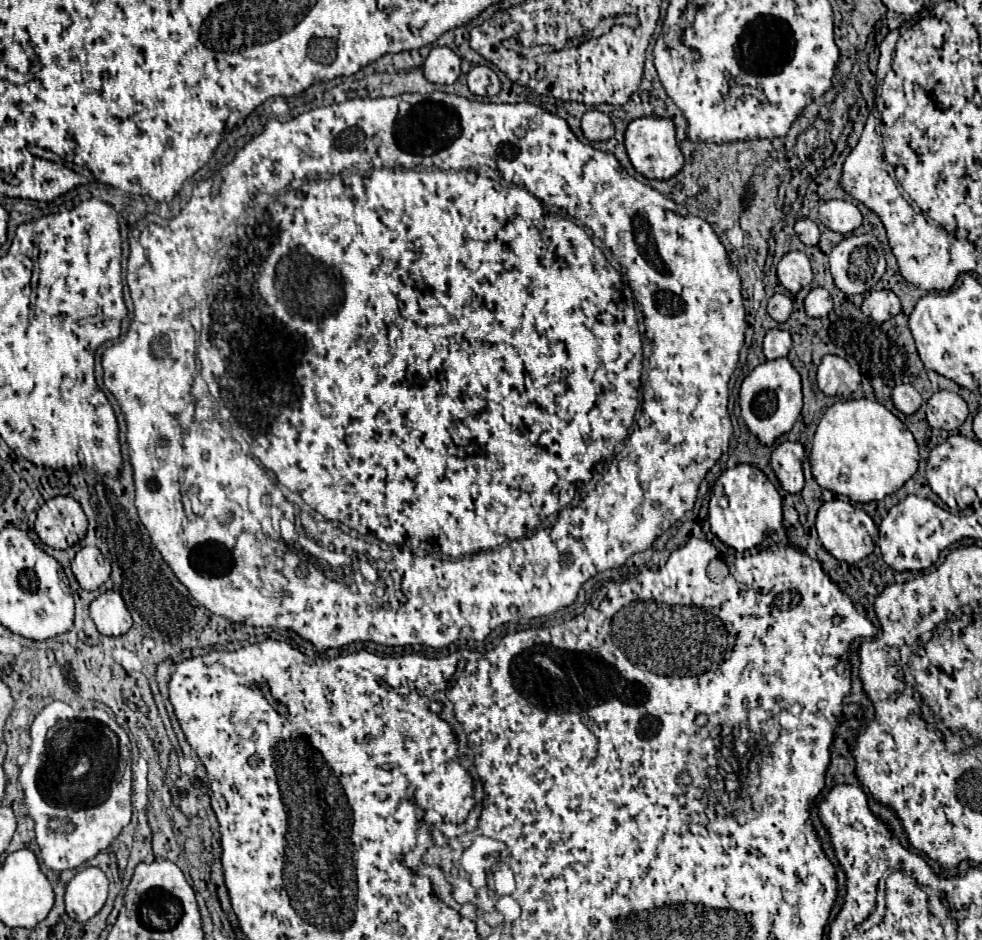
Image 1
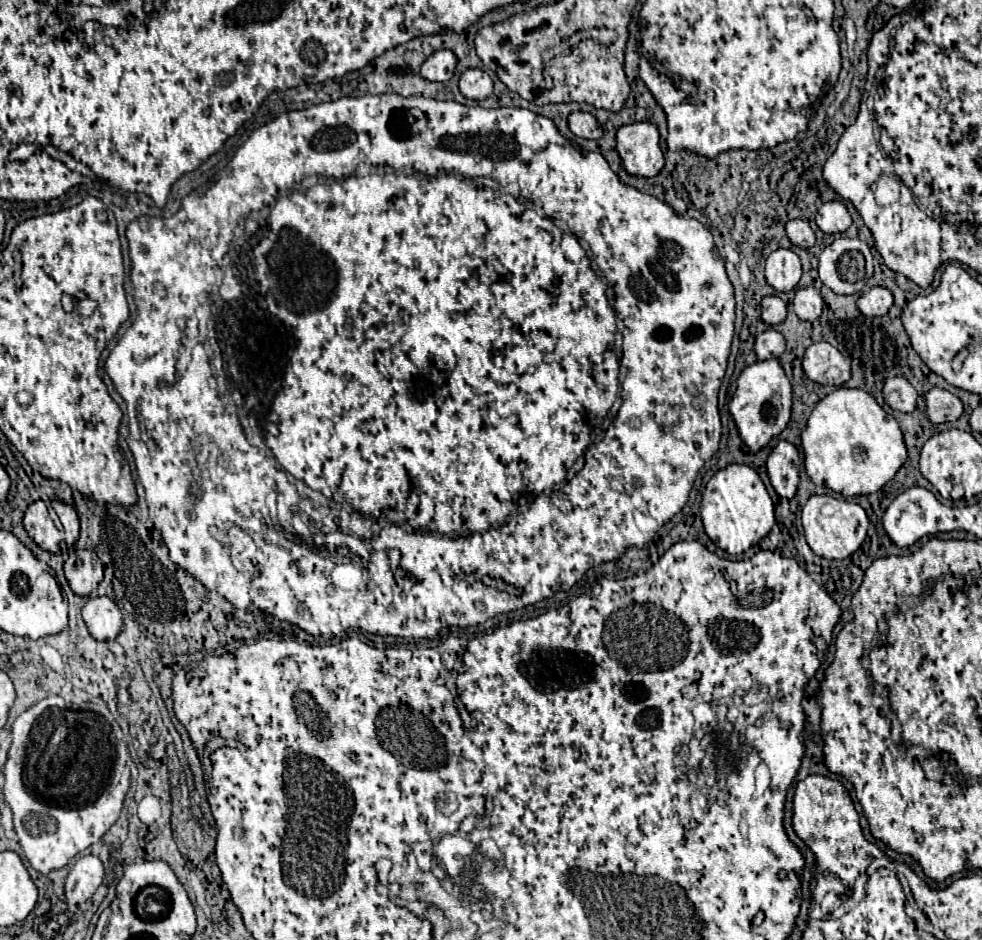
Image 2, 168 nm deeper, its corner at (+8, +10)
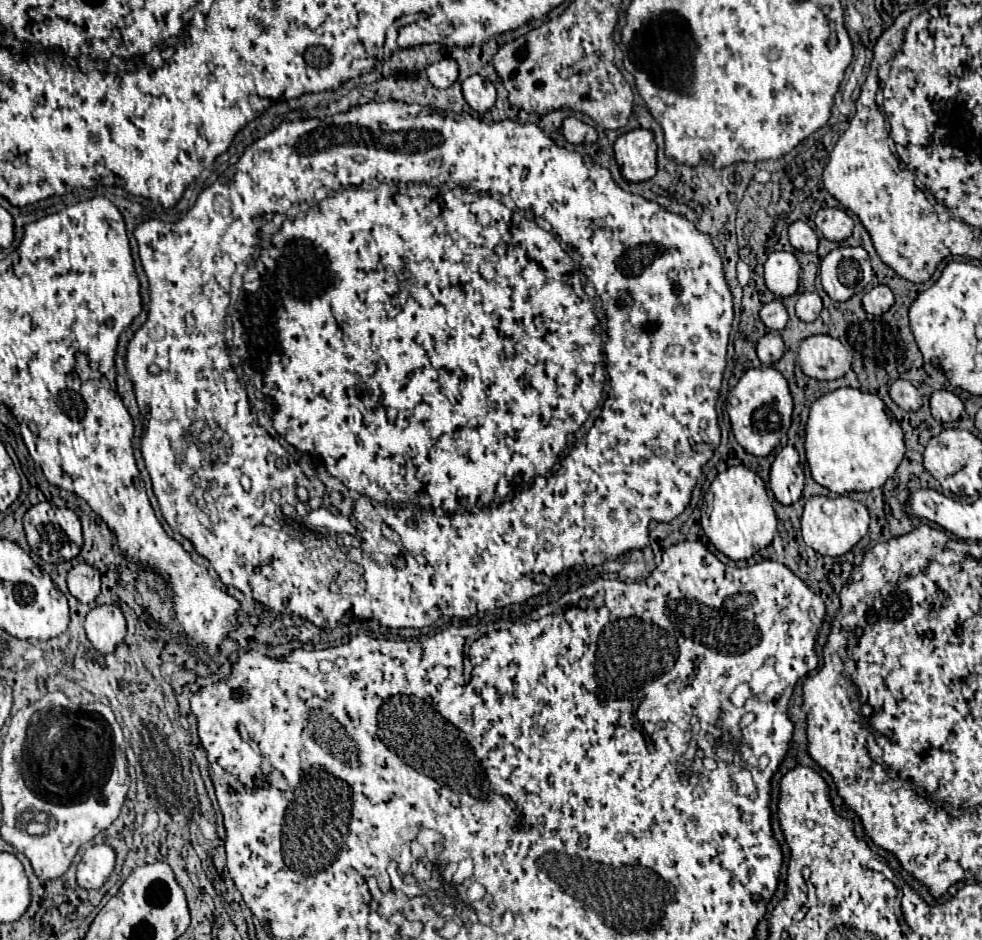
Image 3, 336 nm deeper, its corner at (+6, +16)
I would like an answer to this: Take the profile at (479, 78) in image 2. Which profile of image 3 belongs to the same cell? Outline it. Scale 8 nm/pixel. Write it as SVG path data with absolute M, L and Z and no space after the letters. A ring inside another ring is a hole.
M482 76L466 78L462 82L462 94L464 94L464 100L468 102L468 106L472 110L476 110L478 114L484 114L494 108L496 90L494 90L492 82L482 80Z

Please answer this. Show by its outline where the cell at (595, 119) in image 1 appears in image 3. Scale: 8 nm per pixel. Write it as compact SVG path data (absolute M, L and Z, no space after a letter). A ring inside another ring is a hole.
M566 118L562 124L562 134L570 144L592 144L596 142L598 134L592 126L576 120L576 118Z

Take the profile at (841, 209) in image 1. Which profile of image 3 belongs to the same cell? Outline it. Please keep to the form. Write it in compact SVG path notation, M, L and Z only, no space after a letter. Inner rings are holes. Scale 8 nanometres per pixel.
M822 208L816 214L814 224L816 224L816 230L822 232L822 236L832 242L842 242L850 238L854 228L852 218L840 208Z

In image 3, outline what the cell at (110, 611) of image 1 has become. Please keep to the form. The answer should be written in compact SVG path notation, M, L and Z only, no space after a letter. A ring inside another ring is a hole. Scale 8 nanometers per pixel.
M96 606L88 612L84 630L92 646L100 654L114 652L126 636L126 620L118 606Z

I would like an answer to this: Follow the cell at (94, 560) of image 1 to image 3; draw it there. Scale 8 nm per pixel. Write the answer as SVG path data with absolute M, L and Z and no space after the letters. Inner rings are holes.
M88 564L72 566L68 572L68 590L78 602L92 604L100 594L100 572Z

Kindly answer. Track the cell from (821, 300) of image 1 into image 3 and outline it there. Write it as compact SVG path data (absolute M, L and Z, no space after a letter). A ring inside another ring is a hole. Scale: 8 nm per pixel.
M804 292L796 302L796 314L802 322L814 322L822 310L822 300L816 292Z

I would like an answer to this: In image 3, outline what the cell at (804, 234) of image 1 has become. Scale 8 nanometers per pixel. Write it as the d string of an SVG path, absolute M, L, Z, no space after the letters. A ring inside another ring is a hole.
M794 222L788 230L790 234L790 244L798 252L816 252L818 248L818 236L814 228L810 228L806 222Z

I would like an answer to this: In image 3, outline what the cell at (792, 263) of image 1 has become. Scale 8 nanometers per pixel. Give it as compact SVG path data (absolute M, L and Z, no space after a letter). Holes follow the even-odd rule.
M772 252L764 264L766 286L776 298L792 296L798 290L800 264L792 252Z

